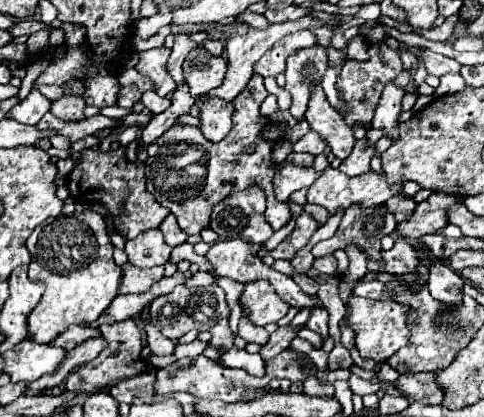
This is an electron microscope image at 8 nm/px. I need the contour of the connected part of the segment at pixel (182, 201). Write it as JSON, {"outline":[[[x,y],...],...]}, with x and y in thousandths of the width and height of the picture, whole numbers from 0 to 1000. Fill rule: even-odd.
{"outline":[[[523,180],[510,209],[477,242],[486,266],[481,266],[477,324],[469,324],[469,333],[457,333],[452,343],[436,343],[419,329],[411,309],[382,295],[362,295],[349,314],[341,314],[329,333],[320,333],[320,343],[304,353],[304,367],[308,367],[300,386],[304,458],[320,468],[320,477],[366,520],[370,544],[386,564],[415,559],[419,549],[432,544],[436,501],[444,487],[452,487],[452,477],[465,477],[477,458],[510,453],[523,439],[539,439],[552,463],[548,525],[556,530],[560,544],[581,549],[605,520],[605,506],[597,501],[597,492],[572,482],[564,463],[568,391],[560,386],[560,362],[572,338],[556,338],[543,329],[543,295],[556,295],[556,281],[543,281],[535,271],[535,257],[548,233],[552,233],[552,218],[543,209],[543,185]],[[345,333],[403,333],[403,343],[411,343],[411,357],[419,367],[415,381],[395,396],[378,396],[370,376],[353,376],[349,410],[345,410],[345,376],[333,372],[337,362],[345,362]]]}

